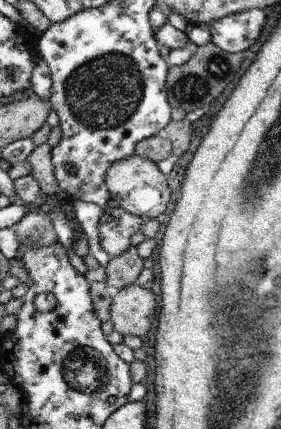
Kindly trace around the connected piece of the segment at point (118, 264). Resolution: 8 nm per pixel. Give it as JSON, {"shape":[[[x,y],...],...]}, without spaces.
{"shape":[[[132,245],[125,253],[110,259],[106,265],[105,283],[120,290],[135,284],[143,271],[143,262],[144,259],[137,254],[137,248]]]}

